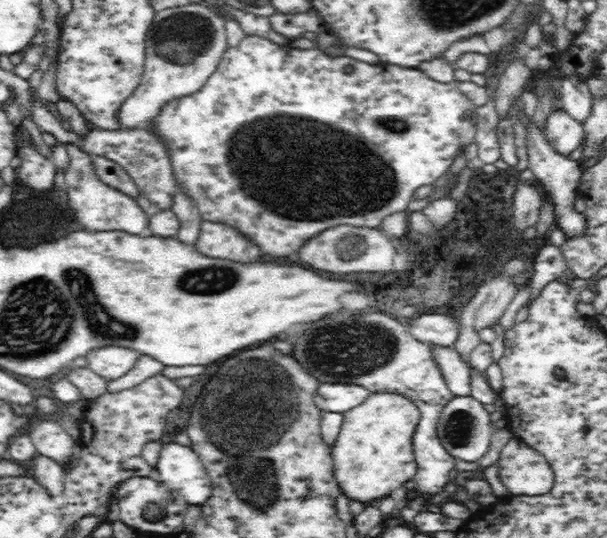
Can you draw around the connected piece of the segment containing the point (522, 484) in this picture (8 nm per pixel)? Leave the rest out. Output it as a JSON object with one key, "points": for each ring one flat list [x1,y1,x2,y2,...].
{"points":[[516,437,503,447,497,463,502,484,514,496,542,496,553,487,555,480,548,461]]}

